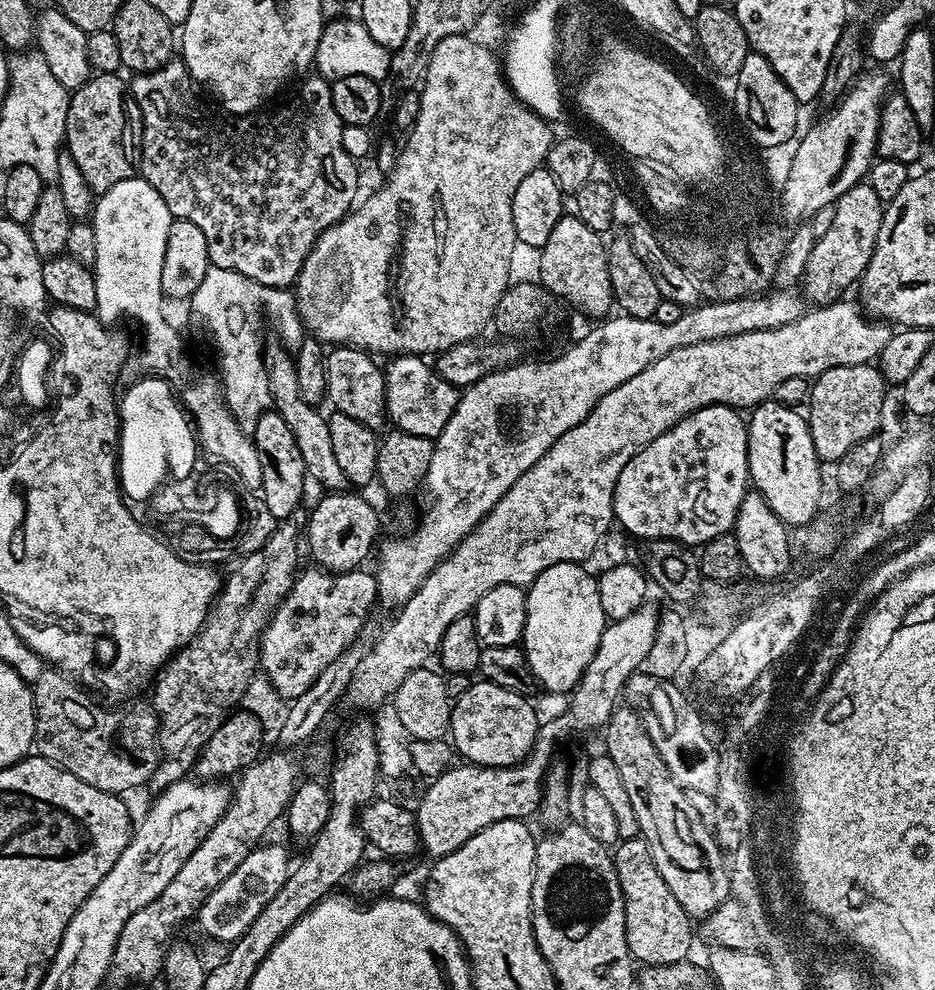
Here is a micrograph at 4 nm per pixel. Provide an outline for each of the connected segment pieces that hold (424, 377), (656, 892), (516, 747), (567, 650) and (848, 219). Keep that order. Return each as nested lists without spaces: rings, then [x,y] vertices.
[[[397,355],[393,360],[396,361],[387,365],[384,374],[387,419],[410,434],[433,438],[439,436],[446,422],[450,422],[450,414],[454,414],[458,406],[460,392],[453,384],[442,379],[431,363],[423,364],[425,361],[419,356]]]
[[[642,838],[620,840],[614,848],[614,859],[624,895],[628,953],[632,955],[633,961],[644,966],[685,963],[689,959],[688,951],[692,948],[694,920],[686,914],[686,910],[682,910],[682,906],[678,906],[678,898],[670,894],[670,886],[666,886],[662,874],[658,874],[658,866],[654,866],[654,858],[650,858],[646,842]]]
[[[483,678],[477,679],[476,681],[469,683],[468,689],[461,696],[455,697],[454,703],[452,705],[452,723],[450,725],[450,743],[455,749],[457,753],[460,752],[464,755],[463,759],[470,764],[480,764],[484,768],[505,768],[506,766],[510,766],[511,764],[518,764],[520,761],[526,759],[532,752],[532,748],[536,745],[536,734],[540,731],[541,721],[539,719],[536,720],[536,712],[532,709],[532,704],[527,699],[529,698],[527,695],[511,692],[510,690],[506,690],[502,686],[498,686],[494,682],[490,682],[489,680],[485,680]]]
[[[558,562],[538,578],[534,578],[526,588],[526,624],[522,637],[524,658],[532,671],[532,679],[541,684],[548,692],[571,693],[580,683],[580,675],[586,670],[590,658],[594,658],[594,650],[598,650],[598,642],[604,633],[605,618],[602,602],[598,598],[597,577],[591,576],[580,562]]]
[[[866,182],[854,185],[836,200],[833,225],[826,234],[816,237],[816,245],[806,262],[802,295],[809,305],[837,303],[843,297],[840,295],[864,275],[878,242],[878,230],[882,226],[885,207],[885,201],[880,200]]]

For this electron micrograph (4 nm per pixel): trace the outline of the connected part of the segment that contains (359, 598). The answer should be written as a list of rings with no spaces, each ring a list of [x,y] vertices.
[[[319,566],[311,567],[295,577],[292,588],[269,616],[258,640],[259,671],[268,675],[273,690],[285,702],[297,700],[314,686],[314,678],[354,643],[368,611],[378,604],[376,578],[371,571],[333,575]]]

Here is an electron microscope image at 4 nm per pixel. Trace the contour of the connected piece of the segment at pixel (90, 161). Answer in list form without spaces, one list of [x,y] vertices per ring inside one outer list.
[[[114,72],[93,75],[81,88],[71,93],[68,102],[68,117],[64,131],[66,148],[73,155],[78,169],[82,170],[84,179],[96,194],[110,190],[110,186],[118,186],[118,182],[126,182],[131,176],[137,175],[140,153],[144,150],[144,123],[140,117],[140,107],[122,77],[123,75]]]

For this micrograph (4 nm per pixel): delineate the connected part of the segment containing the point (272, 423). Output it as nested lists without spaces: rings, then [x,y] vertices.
[[[275,410],[264,412],[262,418],[258,418],[258,426],[250,435],[262,462],[262,486],[258,492],[264,498],[267,509],[276,521],[295,515],[298,510],[296,507],[304,496],[306,469],[302,462],[302,453],[298,451],[298,442],[294,442],[294,434],[290,434],[286,418],[282,418]]]

